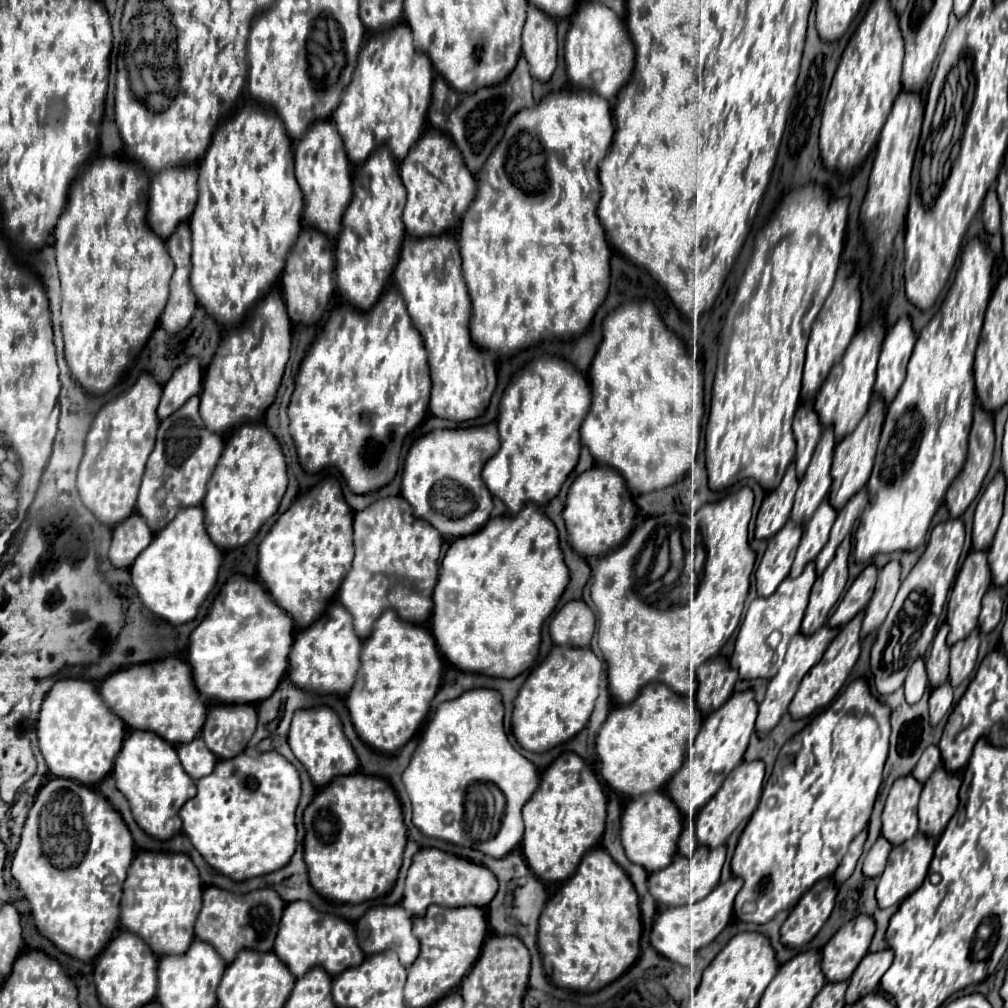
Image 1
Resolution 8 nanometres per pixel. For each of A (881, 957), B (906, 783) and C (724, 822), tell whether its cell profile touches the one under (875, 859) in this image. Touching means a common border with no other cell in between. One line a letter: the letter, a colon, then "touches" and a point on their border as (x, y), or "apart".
A: apart
B: touches (887, 839)
C: apart

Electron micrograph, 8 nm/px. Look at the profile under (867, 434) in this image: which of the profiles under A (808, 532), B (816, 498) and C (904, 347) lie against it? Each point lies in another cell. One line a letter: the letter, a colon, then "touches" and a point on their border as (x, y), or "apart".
A: touches (831, 504)
B: touches (830, 470)
C: touches (881, 397)

